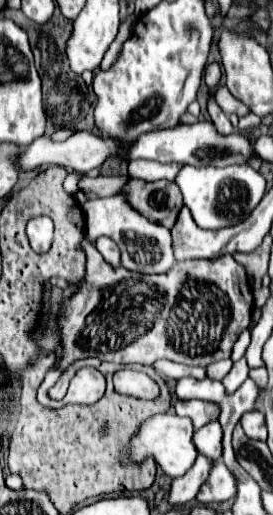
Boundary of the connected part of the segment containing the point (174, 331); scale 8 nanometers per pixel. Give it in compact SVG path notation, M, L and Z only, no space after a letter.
M83 241L83 249L87 255L85 281L77 295L65 303L61 321L63 359L57 369L51 369L45 375L45 381L39 387L37 397L41 397L43 405L51 409L63 407L61 401L49 397L49 389L57 383L59 373L69 363L83 357L141 365L169 359L201 367L231 357L231 347L239 333L247 329L253 309L253 295L245 269L235 263L231 255L175 261L163 275L141 275L131 273L125 267L111 267L89 241Z

